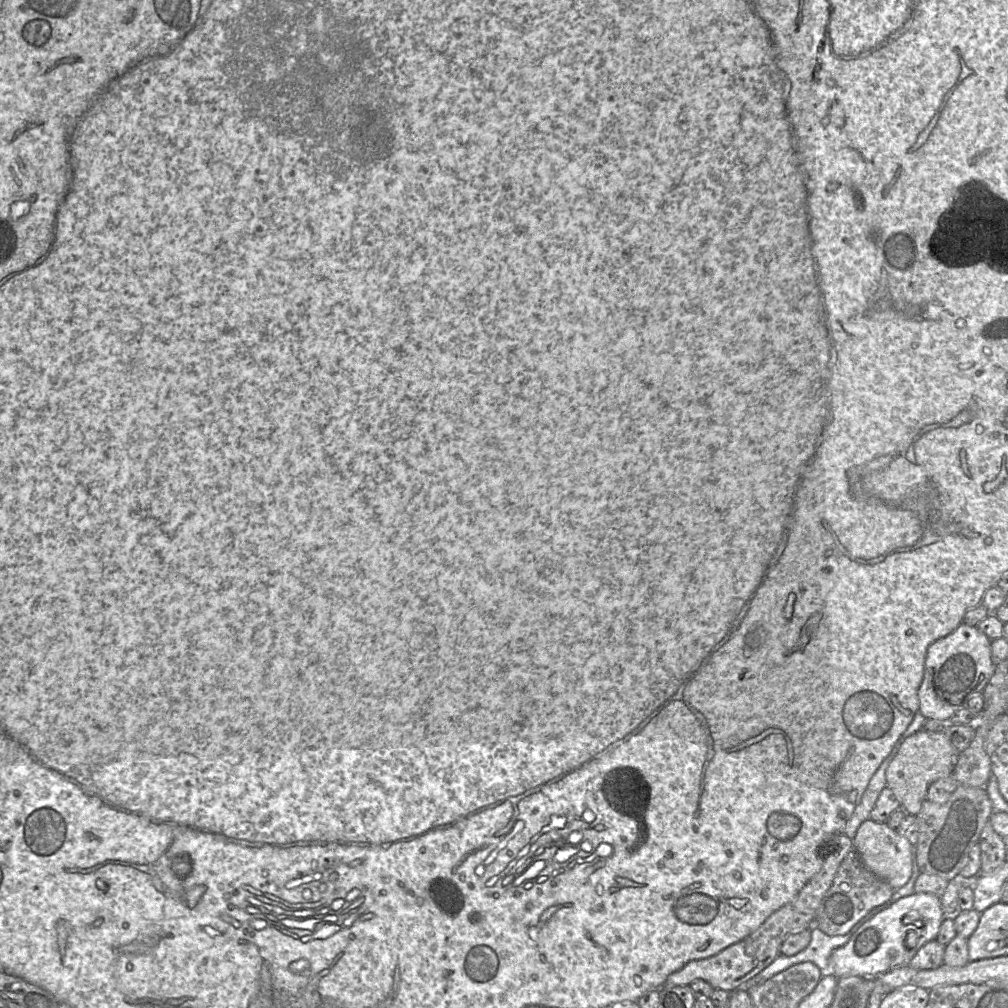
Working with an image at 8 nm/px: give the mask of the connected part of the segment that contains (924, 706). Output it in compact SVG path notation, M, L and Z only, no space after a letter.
M961 623L951 634L933 642L927 649L924 676L918 690L919 712L926 719L950 720L958 710L966 708L969 694L983 692L995 668L991 657L991 640L977 626Z

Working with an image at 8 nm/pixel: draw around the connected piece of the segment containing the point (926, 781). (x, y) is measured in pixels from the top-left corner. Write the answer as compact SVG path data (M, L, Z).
M921 729L903 742L889 764L886 770L886 787L893 791L900 802L900 807L907 814L916 816L927 798L929 786L953 774L958 754L945 732Z

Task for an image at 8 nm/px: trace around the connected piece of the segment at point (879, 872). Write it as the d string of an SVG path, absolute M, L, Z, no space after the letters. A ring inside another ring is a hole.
M866 820L853 838L854 850L858 853L863 865L873 874L886 881L894 890L904 886L912 874L912 844L890 828L886 822Z

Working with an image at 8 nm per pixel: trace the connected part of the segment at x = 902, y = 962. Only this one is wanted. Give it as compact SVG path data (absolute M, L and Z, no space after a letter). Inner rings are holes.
M916 893L902 897L860 926L841 947L835 949L829 960L829 973L837 978L846 976L877 976L894 968L908 966L917 952L929 941L937 938L945 915L940 897L929 893ZM908 933L917 934L914 948L906 948Z

